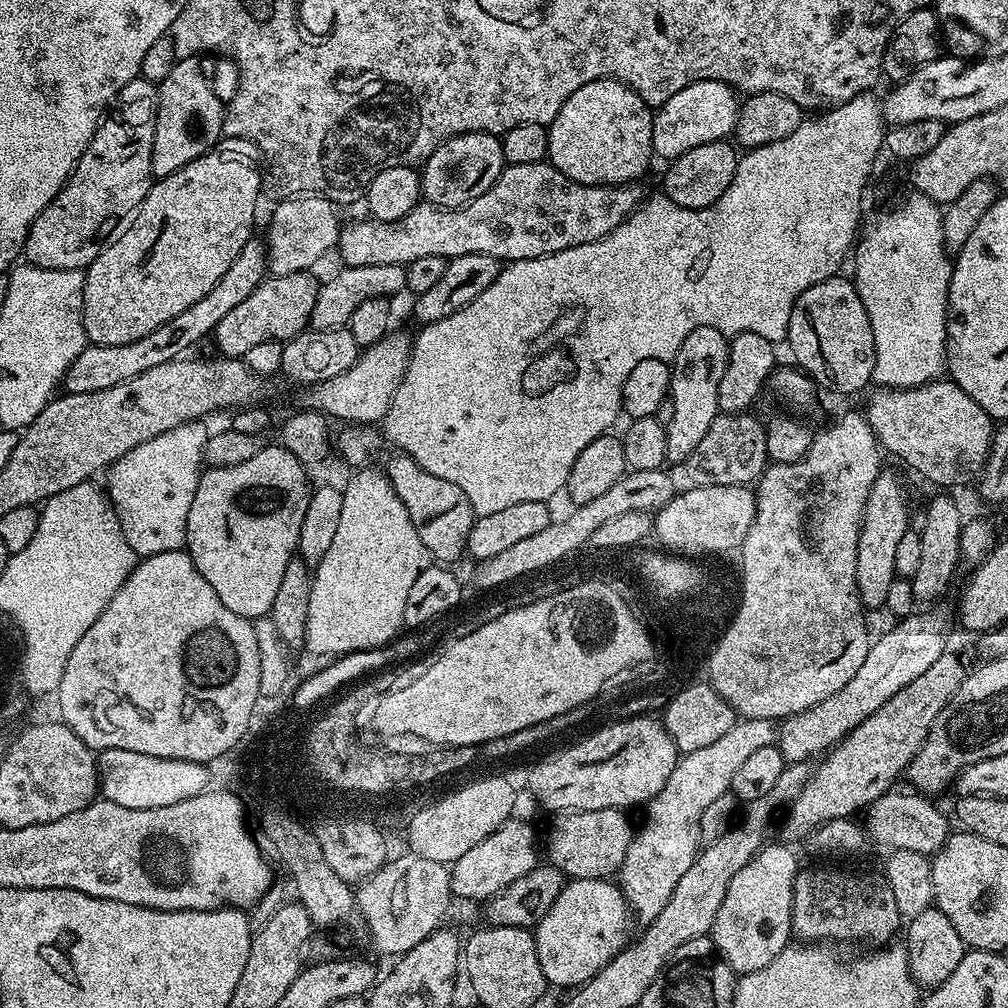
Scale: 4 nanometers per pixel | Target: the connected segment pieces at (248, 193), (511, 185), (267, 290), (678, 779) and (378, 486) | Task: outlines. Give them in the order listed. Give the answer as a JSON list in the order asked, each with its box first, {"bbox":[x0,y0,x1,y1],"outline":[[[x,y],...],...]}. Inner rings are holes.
[{"bbox":[84,138,261,346],"outline":[[[224,138],[206,154],[202,154],[198,158],[194,158],[194,162],[182,166],[182,170],[174,170],[174,174],[159,177],[153,183],[152,189],[148,191],[146,198],[140,203],[131,219],[127,221],[123,231],[105,243],[98,258],[94,258],[94,262],[88,265],[84,272],[84,333],[88,335],[91,343],[122,346],[126,342],[138,342],[138,338],[146,338],[146,334],[158,330],[158,326],[170,322],[170,318],[178,318],[178,314],[182,314],[186,310],[186,306],[194,306],[194,302],[206,298],[206,294],[210,294],[210,290],[214,290],[214,286],[218,286],[218,278],[222,278],[222,274],[226,274],[226,270],[230,270],[230,262],[234,262],[234,258],[238,258],[238,254],[242,254],[246,242],[253,239],[254,236],[252,227],[256,224],[256,203],[260,200],[261,165],[258,161],[261,156],[259,147],[248,140]]]},{"bbox":[338,162,646,268],"outline":[[[551,162],[539,164],[509,164],[500,176],[478,198],[460,208],[440,208],[436,204],[421,202],[402,218],[394,222],[382,222],[371,218],[345,223],[340,230],[338,253],[349,268],[354,266],[410,265],[415,259],[442,255],[447,258],[462,254],[490,254],[501,262],[529,260],[549,256],[570,246],[582,246],[586,242],[598,242],[606,238],[632,212],[640,207],[646,192],[639,183],[630,184],[583,184],[574,182],[562,174]]]},{"bbox":[214,271,321,358],"outline":[[[311,271],[295,272],[285,276],[269,275],[239,306],[234,306],[222,322],[218,322],[214,333],[216,348],[221,357],[242,358],[246,350],[258,346],[258,342],[279,340],[287,342],[311,325],[314,302],[318,302],[321,281],[312,277]]]},{"bbox":[618,718,778,925],"outline":[[[740,718],[733,728],[722,734],[722,738],[710,742],[710,746],[702,746],[702,750],[694,750],[693,753],[683,753],[677,759],[666,786],[662,786],[662,790],[658,790],[656,797],[648,801],[643,809],[644,821],[633,831],[626,858],[622,858],[618,873],[620,893],[624,896],[631,915],[635,919],[637,916],[641,925],[658,918],[658,913],[666,906],[666,902],[670,902],[674,886],[678,886],[682,874],[690,870],[702,847],[702,813],[717,798],[722,798],[722,794],[730,791],[738,766],[742,766],[742,761],[749,754],[755,754],[761,746],[776,744],[777,740],[778,728],[773,721]]]},{"bbox":[306,467,430,658],"outline":[[[361,467],[357,471],[361,472],[348,485],[343,485],[342,518],[338,522],[334,542],[330,542],[330,550],[326,550],[322,562],[315,565],[312,572],[310,606],[306,618],[306,648],[325,658],[380,648],[396,640],[401,635],[400,628],[405,627],[406,597],[410,595],[420,571],[430,564],[426,546],[422,546],[422,538],[418,538],[418,530],[414,530],[414,522],[410,514],[406,514],[406,506],[402,506],[387,475],[368,467]]]}]

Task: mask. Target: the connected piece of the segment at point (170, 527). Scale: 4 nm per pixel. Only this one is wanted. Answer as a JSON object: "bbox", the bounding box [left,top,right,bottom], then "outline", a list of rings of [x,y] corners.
{"bbox":[107,420,210,557],"outline":[[[191,420],[174,426],[174,430],[166,430],[166,434],[134,446],[134,450],[113,460],[107,469],[108,501],[116,511],[126,542],[130,542],[137,557],[178,552],[185,547],[186,514],[190,502],[194,502],[194,490],[198,490],[202,475],[200,464],[205,463],[204,447],[210,435],[206,425],[204,420]]]}

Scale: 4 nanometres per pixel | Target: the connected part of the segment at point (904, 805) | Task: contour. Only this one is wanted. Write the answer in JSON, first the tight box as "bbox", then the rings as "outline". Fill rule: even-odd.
{"bbox":[866,791,950,857],"outline":[[[915,791],[884,792],[873,804],[868,805],[866,815],[866,836],[876,844],[885,844],[885,849],[918,850],[918,854],[931,857],[948,840],[950,827],[948,820],[931,804],[929,797]]]}

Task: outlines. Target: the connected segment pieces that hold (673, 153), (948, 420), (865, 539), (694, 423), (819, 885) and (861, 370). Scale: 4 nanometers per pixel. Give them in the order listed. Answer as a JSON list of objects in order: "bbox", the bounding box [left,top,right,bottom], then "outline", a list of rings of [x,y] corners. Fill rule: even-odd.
[{"bbox":[652,80,741,162],"outline":[[[699,80],[688,84],[674,98],[666,98],[664,104],[655,109],[652,118],[652,151],[664,162],[678,159],[686,150],[694,150],[694,146],[706,146],[706,142],[722,140],[733,135],[736,126],[736,116],[740,113],[741,101],[732,85],[723,84],[721,80]]]},{"bbox":[866,379,994,484],"outline":[[[951,379],[931,380],[917,388],[880,388],[868,400],[866,417],[881,449],[893,452],[932,484],[964,484],[984,470],[994,421]]]},{"bbox":[856,470,910,609],"outline":[[[882,470],[870,486],[870,494],[864,503],[864,518],[860,521],[858,534],[858,554],[856,555],[856,585],[860,603],[865,609],[884,608],[890,582],[898,579],[894,564],[894,550],[901,541],[902,534],[910,528],[908,522],[908,496],[904,484],[896,472]]]},{"bbox":[666,326,729,465],"outline":[[[698,326],[690,330],[686,342],[670,362],[672,370],[672,391],[670,399],[674,402],[674,424],[668,428],[666,446],[668,460],[683,465],[688,455],[702,442],[710,422],[721,413],[718,406],[718,382],[726,374],[728,365],[729,337],[722,335],[714,326]]]},{"bbox":[792,868,902,946],"outline":[[[804,868],[796,873],[792,887],[792,931],[804,942],[837,942],[865,940],[868,946],[884,946],[902,928],[902,917],[894,902],[894,894],[883,875],[872,872],[847,872],[844,868]]]},{"bbox":[786,274,874,396],"outline":[[[844,274],[826,278],[818,282],[818,286],[810,286],[800,295],[798,302],[794,302],[786,344],[792,347],[792,356],[797,360],[793,361],[807,372],[821,389],[829,388],[832,392],[852,396],[855,392],[862,391],[867,384],[873,383],[874,330],[870,330],[870,318],[866,314],[866,306],[862,306],[862,298],[855,283],[849,277],[847,280]]]}]

